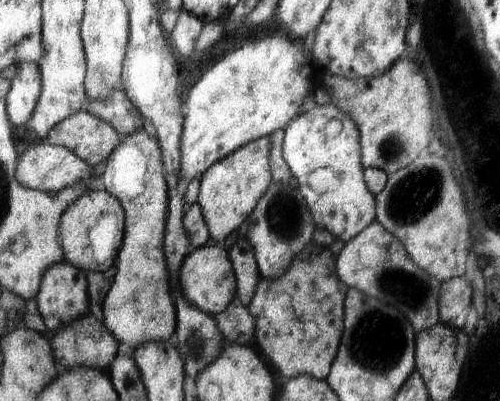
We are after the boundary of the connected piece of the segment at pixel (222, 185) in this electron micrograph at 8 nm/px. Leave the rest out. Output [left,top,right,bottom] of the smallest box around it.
[198,139,272,247]

